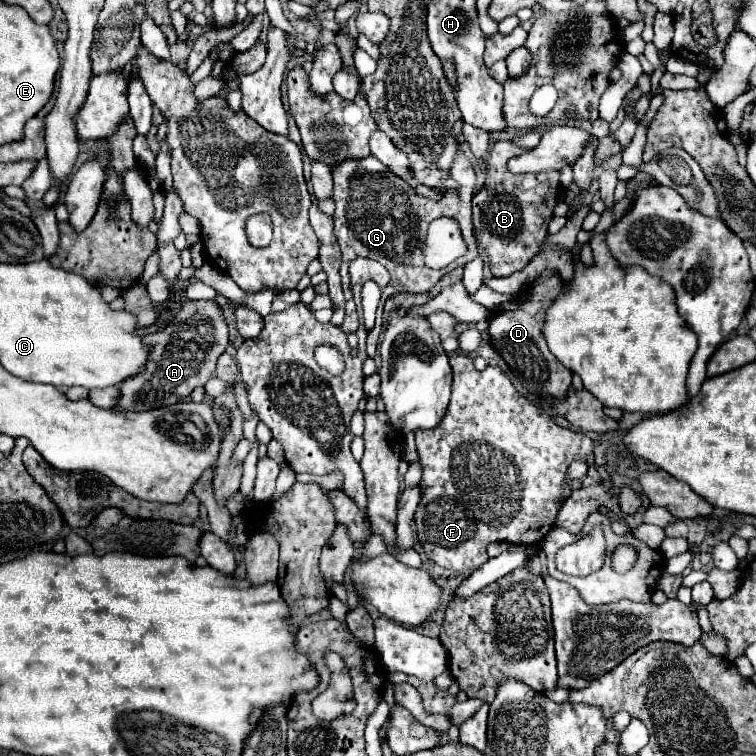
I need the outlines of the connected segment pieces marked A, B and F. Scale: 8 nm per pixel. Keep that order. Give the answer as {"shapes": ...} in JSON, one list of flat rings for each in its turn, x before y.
{"shapes":[[[199,300,199,302,185,302,181,312,177,312,177,316,173,318,173,324,167,324,163,330,159,330,151,336,145,336,143,340,151,346,151,358,149,358,145,372,141,372,133,380,125,380,117,386,121,398,115,406,115,410,119,410,119,412,147,412,147,410,155,410,155,408,163,408,163,406,173,406,181,398,187,398,197,386,203,386,213,376,217,358,227,348,229,330,227,330,225,318,221,316,221,308,213,300]],[[497,142,489,152,485,186,473,196,473,228,477,244,489,254,489,268,497,278,507,278,531,262,539,250,539,244,547,236,547,226,559,198,559,172,547,170,541,174,515,176,507,170,507,160,525,150,527,148,513,142]],[[453,352,449,354,449,364,453,368,453,392,451,392,451,402,449,408,445,412,445,416,441,418,441,422,435,428,429,430,415,430,415,438,417,438,417,452,419,452,419,460,421,460,421,468,423,468,423,478,421,478,421,502,417,506,415,512,415,524,419,528,419,542,425,550,425,554,429,556,429,560,433,560,435,564,443,566,443,568,451,568,457,572,463,570,473,570,479,568,481,564,485,564,487,558,487,546,493,542,513,542,513,544,537,544,541,542,547,532,555,526,557,520,557,512,561,510,565,496,563,496,563,486,567,482,567,468,571,462,575,460,585,461,588,454,593,454,594,444,591,438,587,438,581,432,569,430,569,428,561,428,559,424,555,424,553,414,565,414,563,408,565,406,583,406,583,402,573,402,573,400,597,400,593,396,587,396,583,390,567,390,567,398,557,400,557,398,547,398,547,408,543,404,533,404,529,402,523,394,519,394,515,390,515,386,511,384,509,376,499,368,499,366,487,366,485,370,477,370,473,366,473,358,465,356,461,352]]]}

